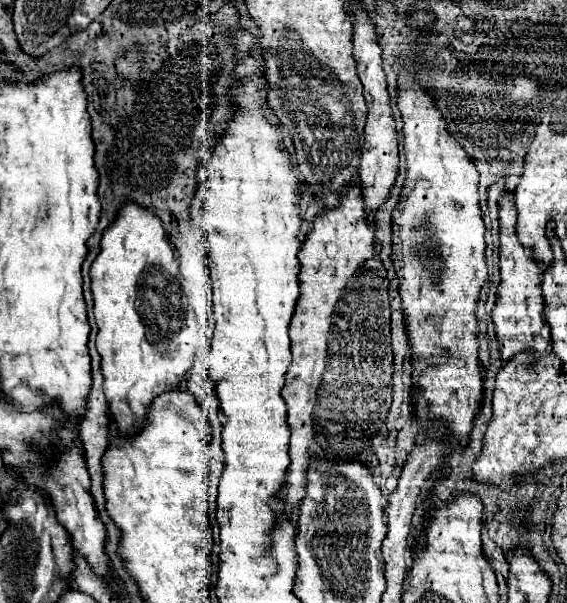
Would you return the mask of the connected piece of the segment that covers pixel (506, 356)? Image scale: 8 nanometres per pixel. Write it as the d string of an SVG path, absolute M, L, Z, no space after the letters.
M505 193L499 207L501 221L501 291L497 291L497 303L493 307L493 323L495 335L499 341L499 353L503 361L509 361L517 353L535 351L547 353L551 345L551 333L543 315L543 295L541 295L541 269L533 261L531 251L527 251L517 235L515 235L515 205L511 203L511 195Z

